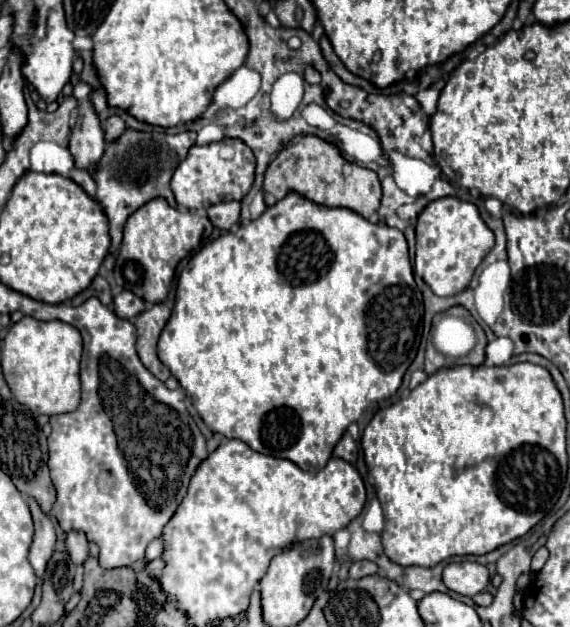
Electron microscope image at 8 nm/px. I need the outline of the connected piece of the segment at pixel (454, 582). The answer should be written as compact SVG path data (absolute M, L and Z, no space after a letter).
M451 562L443 570L443 584L457 594L475 596L487 588L489 572L479 562Z

